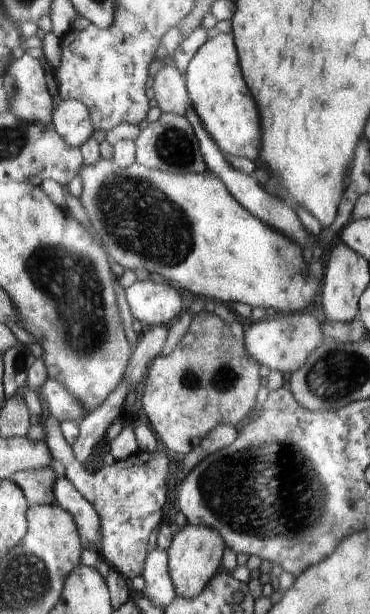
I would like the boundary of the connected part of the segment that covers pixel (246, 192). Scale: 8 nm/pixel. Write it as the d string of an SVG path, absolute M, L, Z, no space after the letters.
M192 109L186 113L188 119L192 119L192 127L196 129L196 133L199 135L199 144L202 148L203 158L208 164L209 172L214 176L219 176L223 180L223 184L227 187L227 190L231 192L233 196L238 200L241 205L244 203L244 207L248 207L248 211L252 215L256 215L256 219L264 219L264 223L268 223L270 227L276 227L276 231L284 231L284 235L292 235L292 239L296 239L298 243L304 243L308 245L308 237L306 237L306 231L302 227L302 223L298 221L296 213L278 197L270 195L270 192L266 192L259 187L252 177L243 174L236 170L232 165L228 163L225 158L225 154L220 151L217 143L211 138L211 135L206 131L203 121L199 118L199 115Z

